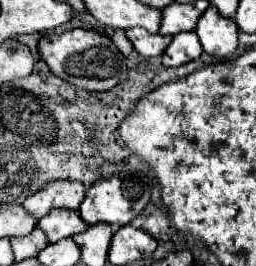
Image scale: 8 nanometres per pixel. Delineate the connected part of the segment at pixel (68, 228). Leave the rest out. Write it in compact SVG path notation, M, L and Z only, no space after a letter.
M52 209L46 217L42 217L42 221L38 221L38 227L46 233L50 243L86 231L86 223L78 209Z

